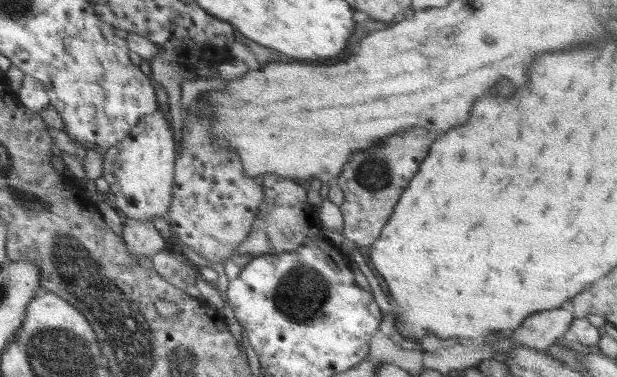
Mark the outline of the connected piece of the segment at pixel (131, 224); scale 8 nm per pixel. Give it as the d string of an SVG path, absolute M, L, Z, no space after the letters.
M126 218L123 225L123 239L126 242L126 250L134 253L134 255L151 257L163 249L170 248L152 221L137 222Z

